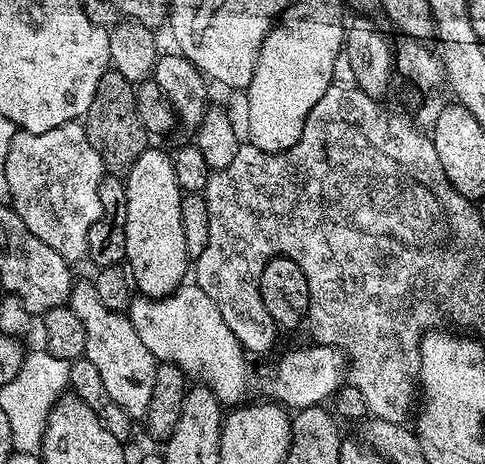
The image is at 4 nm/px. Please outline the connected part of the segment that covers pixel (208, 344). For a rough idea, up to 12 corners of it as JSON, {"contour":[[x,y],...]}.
{"contour":[[194,282],[126,315],[157,362],[221,405],[248,392],[245,348]]}

